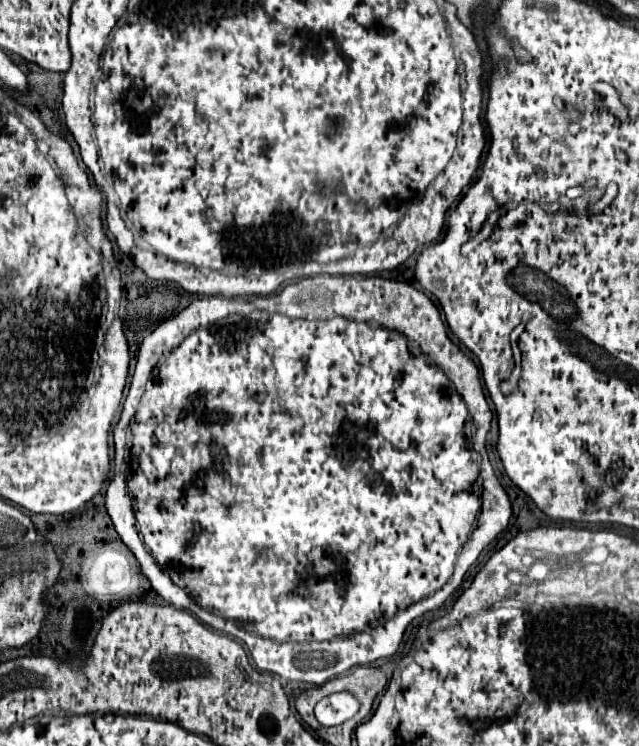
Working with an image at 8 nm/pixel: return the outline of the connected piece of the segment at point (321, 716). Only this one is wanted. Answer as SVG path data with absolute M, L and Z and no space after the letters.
M334 693L316 703L314 715L320 725L332 727L354 717L358 711L358 701L350 693Z

